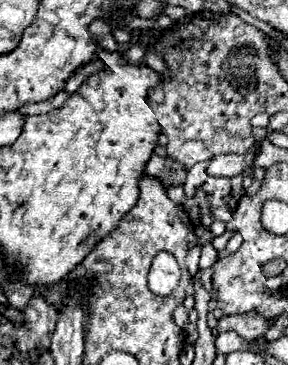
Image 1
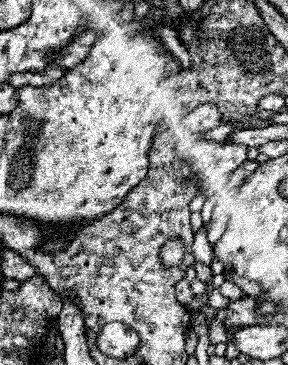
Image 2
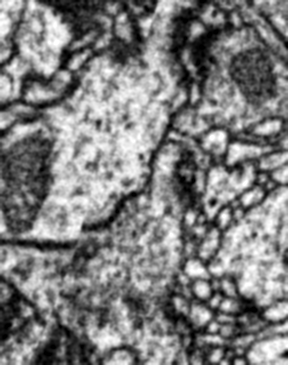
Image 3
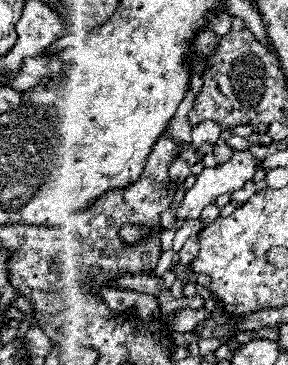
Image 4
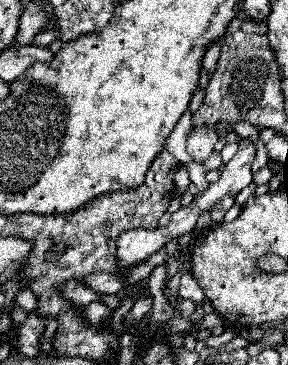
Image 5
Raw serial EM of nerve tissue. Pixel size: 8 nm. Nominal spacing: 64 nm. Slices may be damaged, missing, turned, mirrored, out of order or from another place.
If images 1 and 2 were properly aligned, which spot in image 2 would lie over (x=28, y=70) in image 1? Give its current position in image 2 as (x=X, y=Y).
(x=35, y=41)

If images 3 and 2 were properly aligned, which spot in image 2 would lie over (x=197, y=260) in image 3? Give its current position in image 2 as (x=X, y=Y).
(x=201, y=247)

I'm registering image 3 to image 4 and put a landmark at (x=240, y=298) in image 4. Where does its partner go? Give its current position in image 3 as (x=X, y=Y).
(x=257, y=297)

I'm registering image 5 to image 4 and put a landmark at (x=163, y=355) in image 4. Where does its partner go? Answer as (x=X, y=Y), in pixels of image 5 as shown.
(x=165, y=364)

